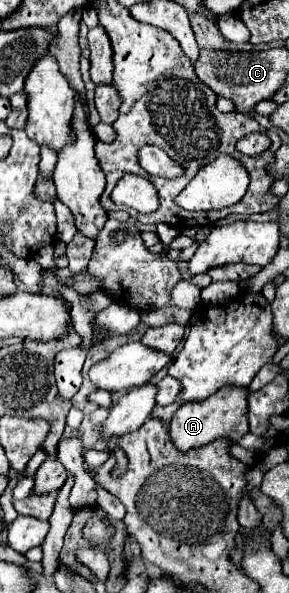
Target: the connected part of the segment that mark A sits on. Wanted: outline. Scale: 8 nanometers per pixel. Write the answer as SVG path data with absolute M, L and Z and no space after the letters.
M225 387L225 391L217 391L217 395L211 395L205 403L183 403L169 421L169 439L177 451L187 453L219 437L233 435L233 439L239 439L247 433L247 427L247 389L237 391L237 387Z

